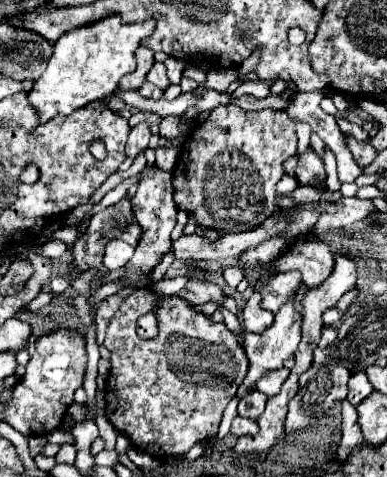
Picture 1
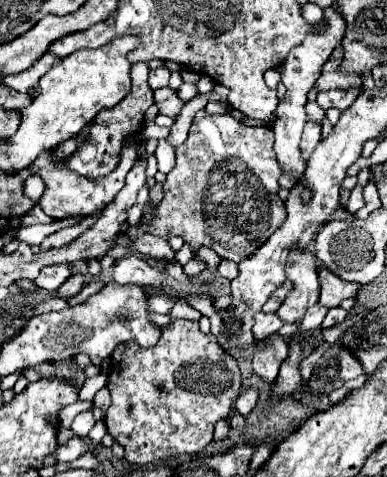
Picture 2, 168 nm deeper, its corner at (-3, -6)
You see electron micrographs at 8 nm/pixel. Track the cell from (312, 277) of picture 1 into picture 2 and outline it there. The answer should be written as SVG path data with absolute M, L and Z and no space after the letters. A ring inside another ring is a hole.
M325 268L319 270L319 280L321 280L321 296L319 304L325 308L335 308L339 306L345 298L355 298L359 292L359 284L347 284L339 280L337 276L331 276Z

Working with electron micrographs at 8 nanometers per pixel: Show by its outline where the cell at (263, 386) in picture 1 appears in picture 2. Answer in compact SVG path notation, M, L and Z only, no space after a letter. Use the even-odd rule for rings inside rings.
M271 334L265 340L255 340L255 356L253 356L253 370L265 382L275 382L279 374L281 362L287 358L287 344L283 336Z

